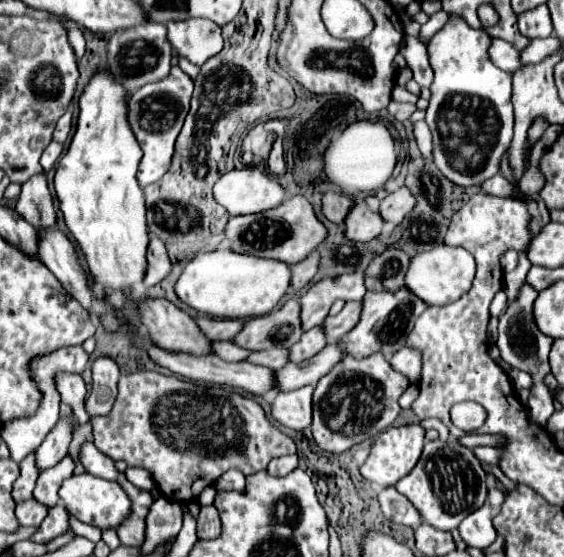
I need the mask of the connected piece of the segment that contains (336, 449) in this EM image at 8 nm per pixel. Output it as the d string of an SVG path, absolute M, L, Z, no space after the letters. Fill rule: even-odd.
M373 353L369 357L343 357L319 383L313 395L313 437L315 443L327 453L343 453L353 445L375 439L383 433L399 415L399 397L409 387L409 379L395 371L391 363L381 355Z

